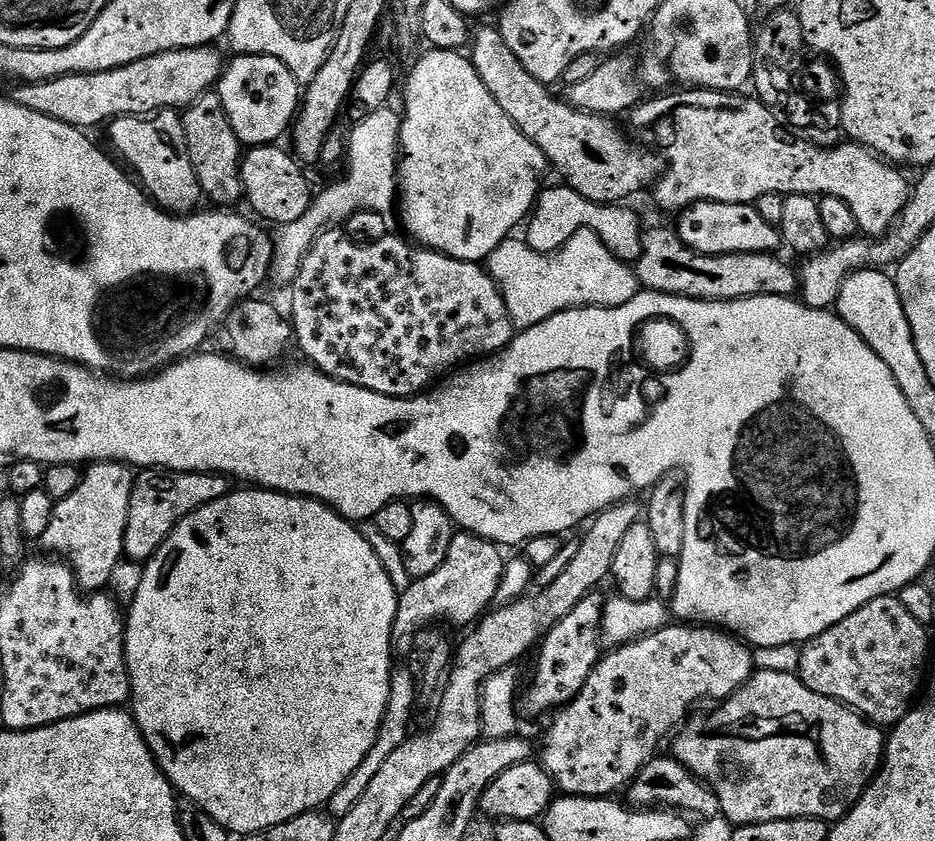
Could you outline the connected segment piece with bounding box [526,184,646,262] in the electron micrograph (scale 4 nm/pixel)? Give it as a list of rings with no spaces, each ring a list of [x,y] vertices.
[[[558,184],[552,188],[545,187],[537,197],[536,207],[529,217],[526,242],[536,252],[552,255],[558,252],[580,228],[589,228],[598,234],[598,238],[619,260],[635,262],[642,254],[646,228],[640,225],[639,214],[628,207],[632,206],[625,206],[623,203],[603,206],[595,204],[565,184]]]

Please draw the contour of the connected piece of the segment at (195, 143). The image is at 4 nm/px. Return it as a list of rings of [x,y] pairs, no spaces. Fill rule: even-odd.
[[[213,90],[199,96],[198,99],[183,109],[184,137],[190,154],[190,162],[196,167],[196,177],[200,191],[213,200],[216,206],[236,206],[245,199],[244,183],[240,180],[240,161],[242,145],[238,134],[224,116],[224,107],[219,91]]]

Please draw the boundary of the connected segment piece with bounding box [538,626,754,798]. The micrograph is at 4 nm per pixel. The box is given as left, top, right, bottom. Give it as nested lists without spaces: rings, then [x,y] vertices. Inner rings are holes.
[[[669,626],[662,630],[658,630],[657,632],[651,632],[649,636],[642,636],[639,640],[631,640],[628,644],[621,644],[613,647],[611,651],[609,651],[612,652],[609,656],[608,653],[601,655],[600,661],[596,663],[596,668],[590,674],[590,678],[586,678],[586,686],[582,686],[578,698],[571,700],[565,708],[559,709],[559,711],[551,717],[551,720],[553,719],[552,725],[549,726],[548,733],[544,736],[544,749],[542,749],[541,752],[539,749],[538,760],[550,774],[553,785],[555,785],[563,795],[603,796],[605,798],[612,798],[617,794],[623,793],[628,785],[631,784],[632,779],[635,778],[650,761],[657,759],[658,753],[661,751],[659,748],[663,746],[664,739],[666,739],[668,735],[671,737],[673,733],[675,733],[677,729],[689,719],[690,713],[693,711],[691,708],[694,707],[699,700],[723,702],[727,700],[729,696],[734,695],[739,688],[743,688],[746,681],[752,676],[754,671],[754,652],[743,640],[723,630],[717,630],[712,626],[676,627],[680,628]],[[624,728],[628,731],[629,742],[632,743],[632,752],[626,753],[625,756],[623,756],[624,744],[619,740],[619,736],[623,734]]]

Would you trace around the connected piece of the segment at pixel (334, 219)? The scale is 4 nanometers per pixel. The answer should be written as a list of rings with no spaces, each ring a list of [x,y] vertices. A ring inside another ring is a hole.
[[[392,106],[374,110],[351,126],[352,133],[346,136],[346,165],[348,173],[337,184],[315,193],[310,210],[298,218],[298,222],[279,225],[274,236],[270,280],[276,284],[290,286],[296,280],[300,263],[314,246],[314,242],[333,226],[347,225],[354,214],[365,208],[385,214],[398,204],[398,157],[400,151],[400,122],[402,116]]]

